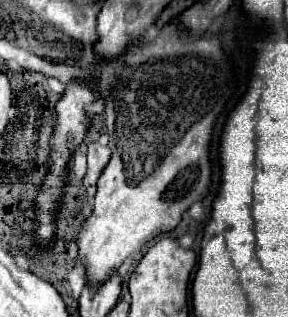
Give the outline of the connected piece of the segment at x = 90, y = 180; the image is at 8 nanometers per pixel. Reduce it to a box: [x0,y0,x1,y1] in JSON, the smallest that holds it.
[82,142,110,196]

